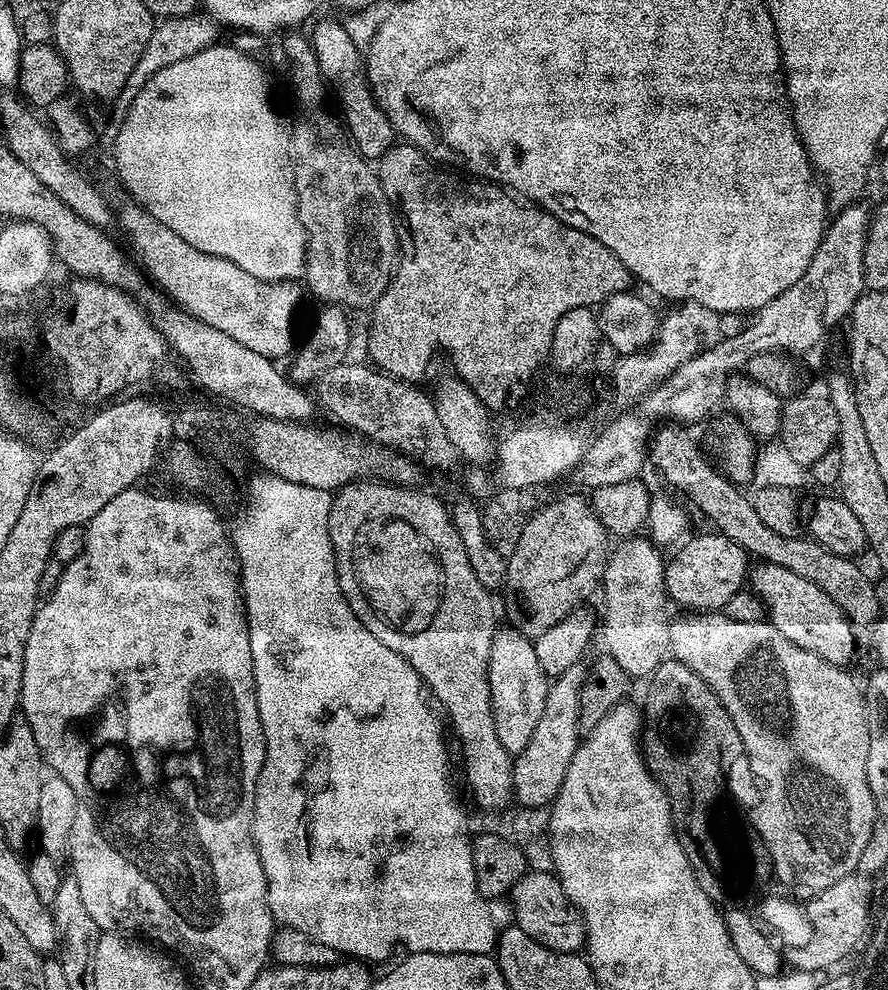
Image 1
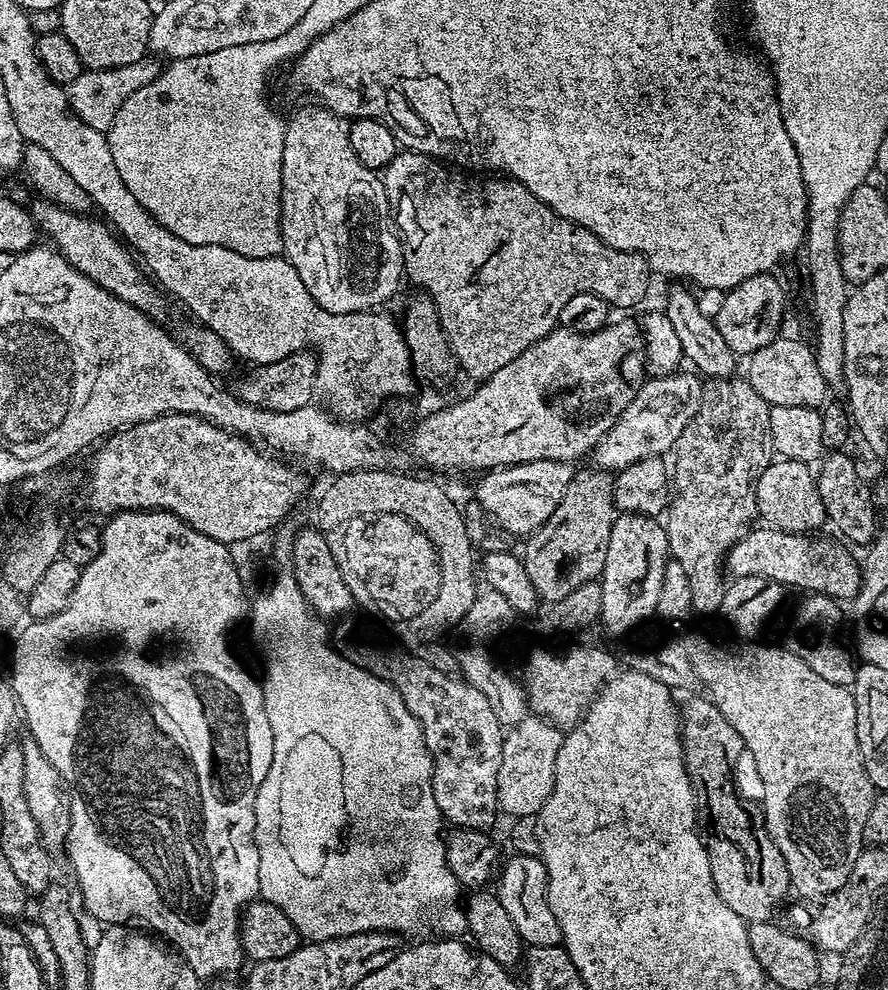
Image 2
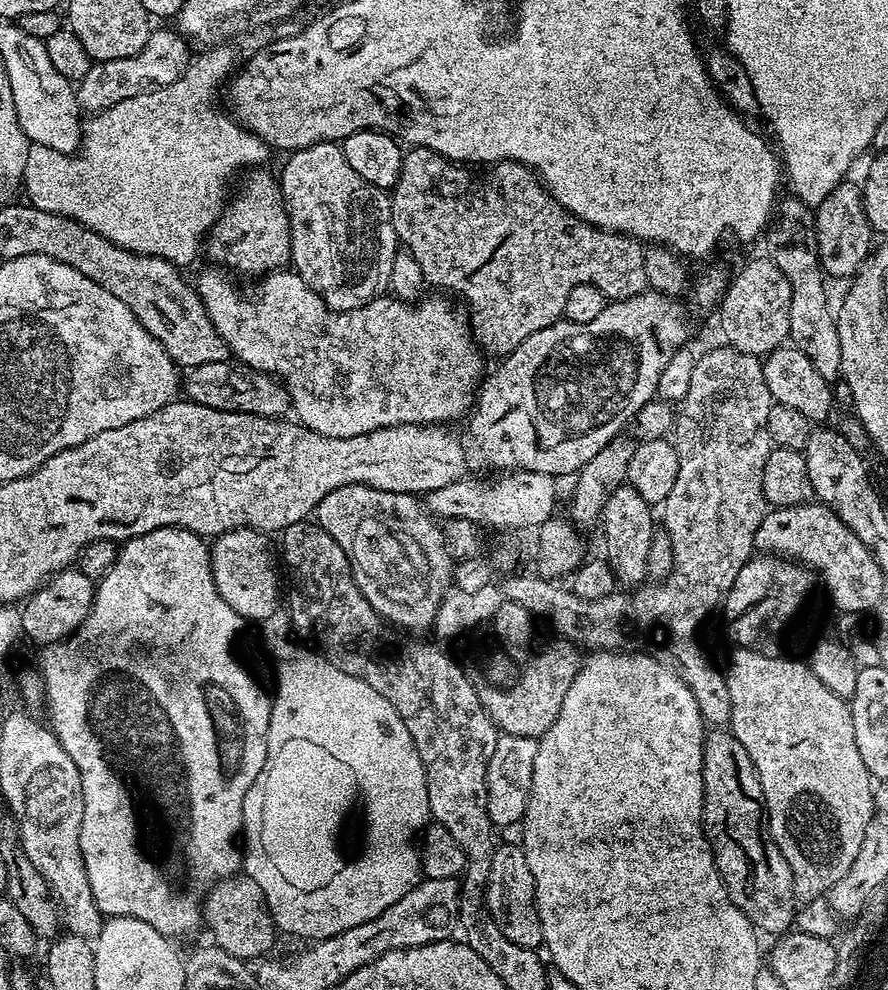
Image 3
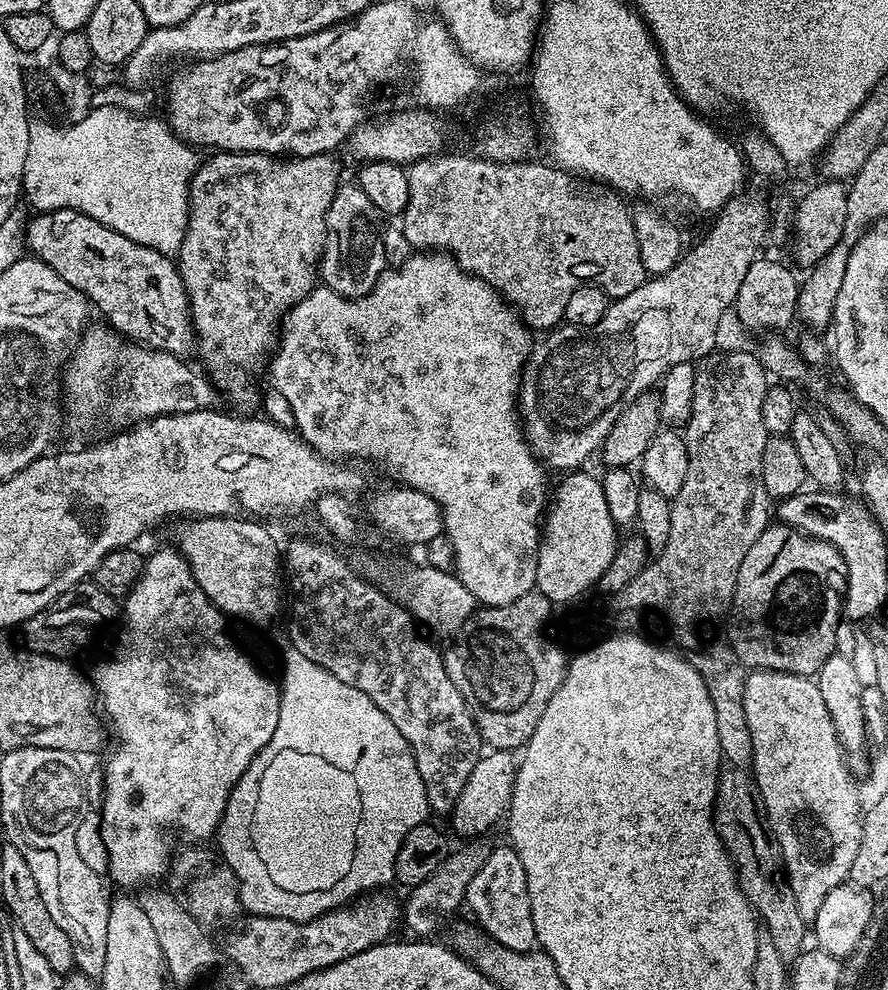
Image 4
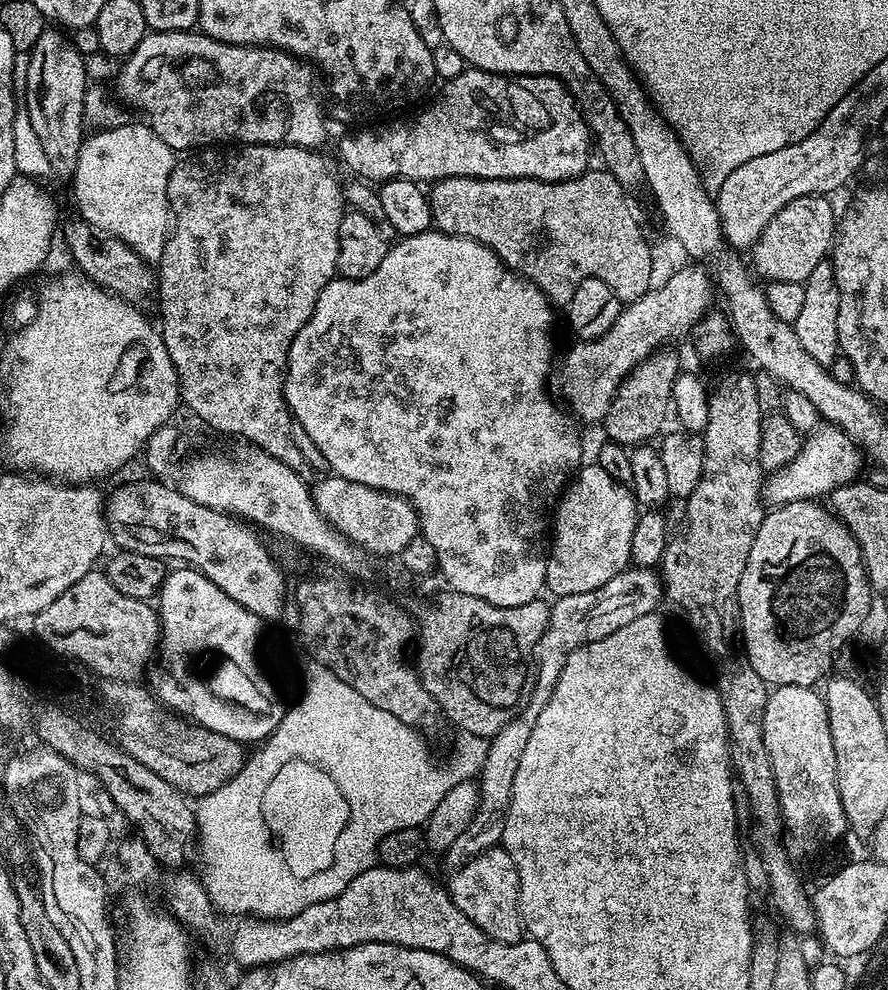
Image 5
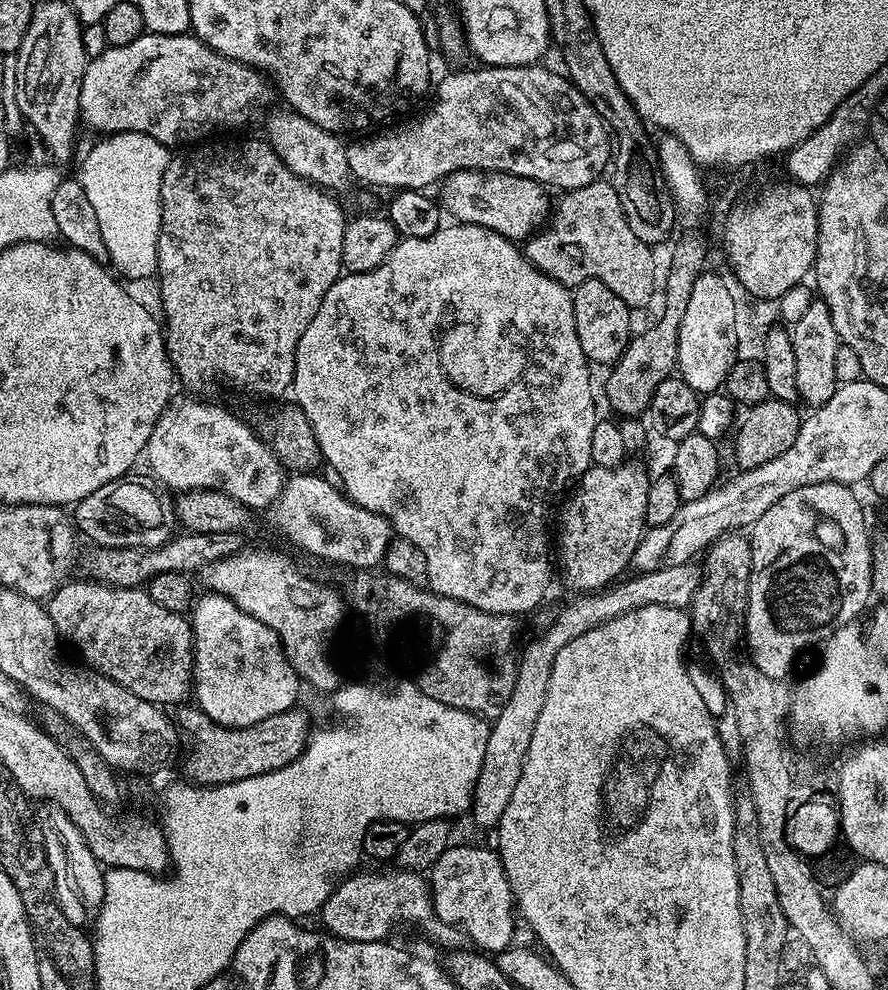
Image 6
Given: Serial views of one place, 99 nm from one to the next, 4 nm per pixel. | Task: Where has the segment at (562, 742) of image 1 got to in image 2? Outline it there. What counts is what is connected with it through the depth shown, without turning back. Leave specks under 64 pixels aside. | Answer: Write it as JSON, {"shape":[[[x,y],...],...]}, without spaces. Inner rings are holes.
{"shape":[[[531,714],[505,735],[502,762],[498,766],[496,802],[501,813],[512,818],[532,818],[550,798],[554,784],[554,762],[564,736],[555,724]]]}

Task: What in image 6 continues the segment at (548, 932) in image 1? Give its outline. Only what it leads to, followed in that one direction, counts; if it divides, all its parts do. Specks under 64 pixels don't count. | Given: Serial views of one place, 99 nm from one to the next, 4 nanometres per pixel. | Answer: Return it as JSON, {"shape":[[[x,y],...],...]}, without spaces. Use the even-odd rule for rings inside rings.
{"shape":[[[472,844],[450,846],[438,858],[438,862],[430,869],[430,887],[432,890],[432,905],[442,922],[454,926],[472,940],[477,949],[484,954],[499,954],[513,947],[512,935],[516,932],[518,916],[514,911],[512,887],[506,878],[504,864],[500,860],[499,851],[488,848],[475,848]]]}

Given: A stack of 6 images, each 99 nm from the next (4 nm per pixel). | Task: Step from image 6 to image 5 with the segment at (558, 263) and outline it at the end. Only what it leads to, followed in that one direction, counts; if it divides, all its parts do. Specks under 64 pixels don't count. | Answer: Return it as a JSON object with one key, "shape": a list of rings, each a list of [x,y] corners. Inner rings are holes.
{"shape":[[[587,170],[578,177],[554,182],[532,179],[488,180],[474,177],[446,177],[444,180],[435,181],[431,188],[430,215],[435,231],[445,232],[447,236],[465,236],[470,240],[476,240],[478,243],[484,244],[510,271],[515,272],[517,276],[523,276],[535,288],[540,289],[553,305],[567,306],[574,294],[574,290],[579,284],[586,282],[586,278],[598,278],[602,282],[606,282],[606,286],[610,286],[610,290],[614,290],[614,294],[622,302],[631,302],[642,298],[651,288],[651,247],[649,241],[644,241],[644,232],[640,229],[640,224],[636,221],[636,216],[632,213],[631,206],[628,205],[629,193],[608,171],[599,170],[599,172],[593,172],[593,170]]]}

